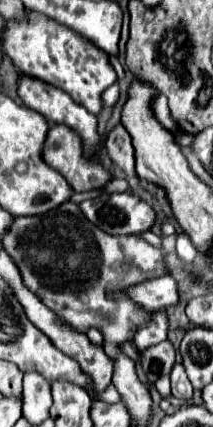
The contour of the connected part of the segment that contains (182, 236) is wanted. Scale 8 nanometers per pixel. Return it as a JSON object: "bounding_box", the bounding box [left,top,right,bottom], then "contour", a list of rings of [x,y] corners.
{"bounding_box":[176,233,197,265],"contour":[[[176,233],[176,236],[177,255],[185,265],[189,265],[197,257],[197,251],[185,233]]]}

